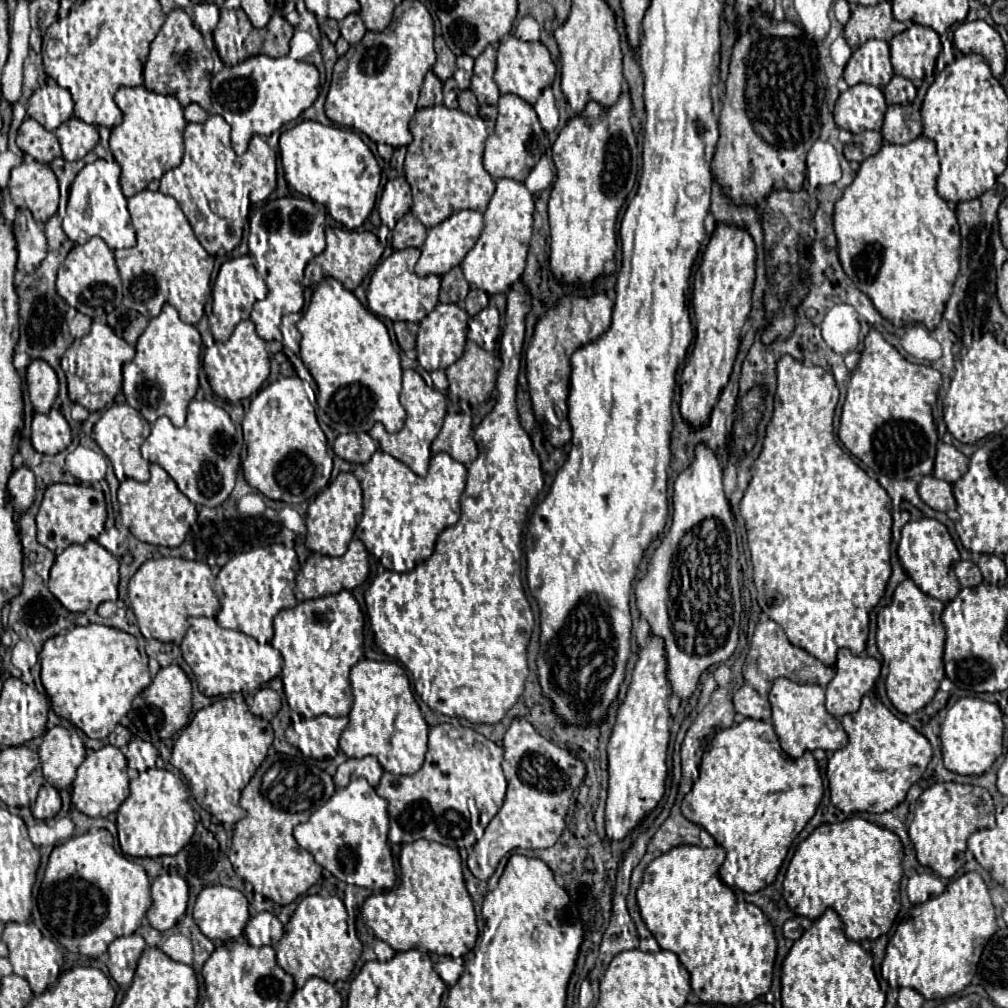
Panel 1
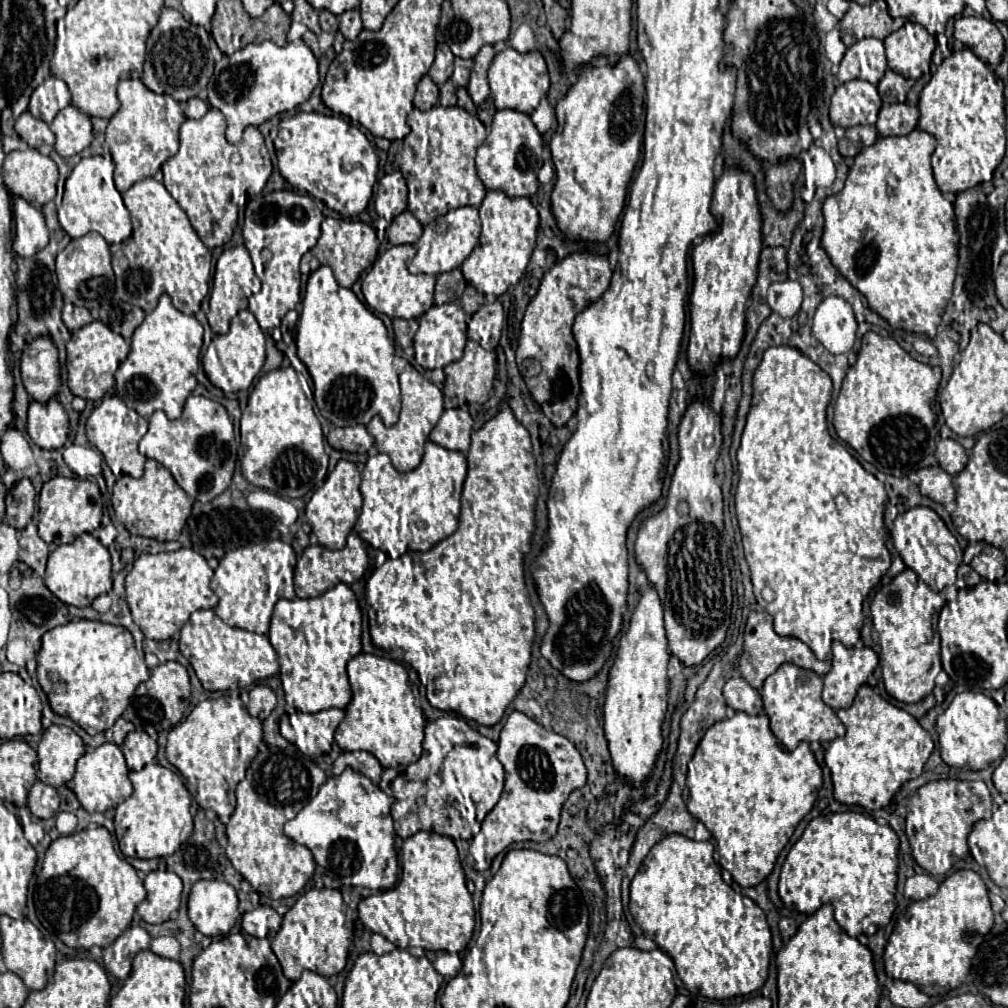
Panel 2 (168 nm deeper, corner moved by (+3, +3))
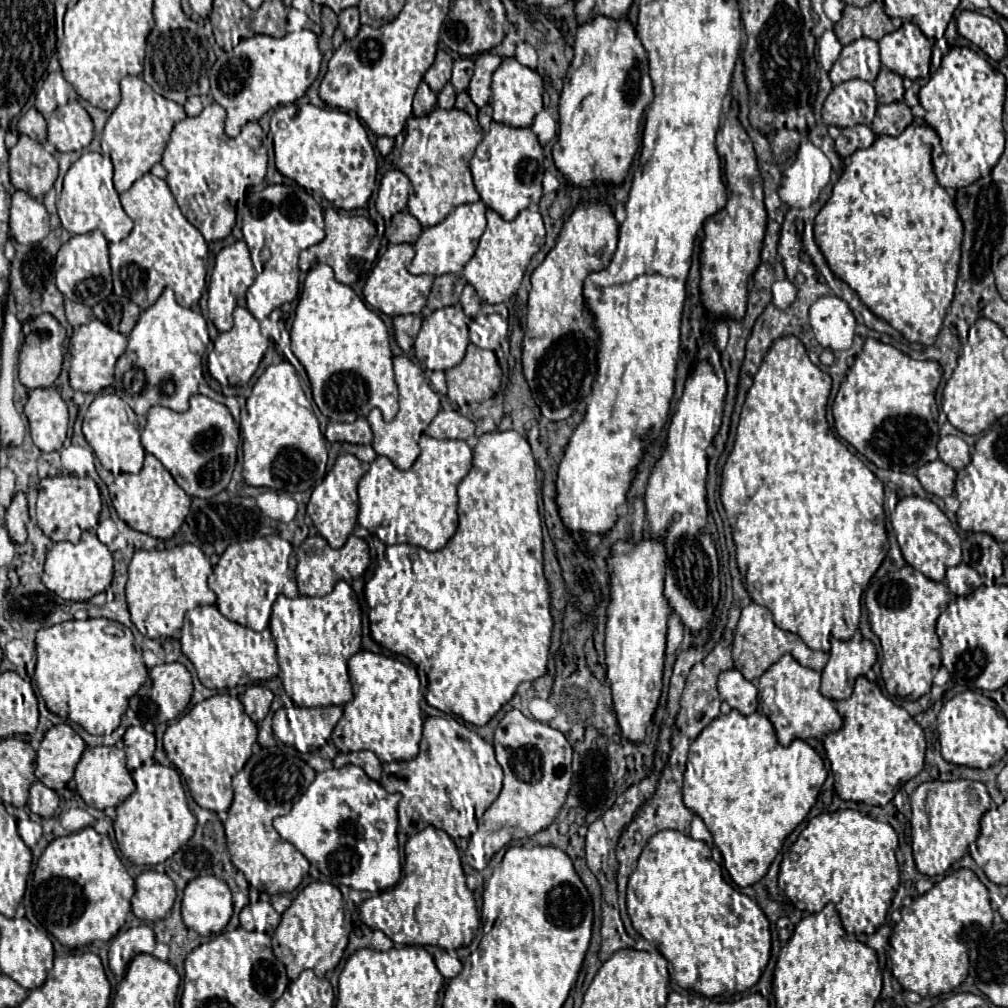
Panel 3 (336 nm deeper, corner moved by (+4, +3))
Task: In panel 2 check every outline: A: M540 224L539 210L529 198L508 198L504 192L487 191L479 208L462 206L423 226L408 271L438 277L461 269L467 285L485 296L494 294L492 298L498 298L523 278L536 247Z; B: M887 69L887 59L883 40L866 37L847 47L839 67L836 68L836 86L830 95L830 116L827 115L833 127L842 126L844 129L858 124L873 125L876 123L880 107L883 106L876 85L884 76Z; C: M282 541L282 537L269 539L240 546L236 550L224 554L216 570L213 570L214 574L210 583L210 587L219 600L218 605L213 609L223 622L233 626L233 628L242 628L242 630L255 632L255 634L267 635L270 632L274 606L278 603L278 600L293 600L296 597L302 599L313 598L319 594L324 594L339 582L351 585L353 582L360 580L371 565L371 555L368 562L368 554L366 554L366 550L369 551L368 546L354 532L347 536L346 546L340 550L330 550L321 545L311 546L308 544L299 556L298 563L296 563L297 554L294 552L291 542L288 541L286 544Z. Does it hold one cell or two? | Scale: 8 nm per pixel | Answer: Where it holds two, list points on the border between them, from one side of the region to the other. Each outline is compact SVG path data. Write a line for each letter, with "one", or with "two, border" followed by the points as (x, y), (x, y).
A: two, border (478, 208), (480, 221), (478, 241), (461, 263), (461, 268)
B: two, border (836, 84), (859, 78), (866, 79), (875, 85)
C: two, border (297, 563), (294, 566), (292, 577), (294, 593), (297, 596)

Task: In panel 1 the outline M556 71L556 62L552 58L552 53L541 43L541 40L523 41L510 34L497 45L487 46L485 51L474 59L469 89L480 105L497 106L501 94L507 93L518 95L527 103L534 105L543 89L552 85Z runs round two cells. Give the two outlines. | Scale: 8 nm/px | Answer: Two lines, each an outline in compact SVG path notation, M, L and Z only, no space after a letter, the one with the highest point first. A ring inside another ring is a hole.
M507 35L497 44L496 60L494 81L497 83L500 93L518 95L531 105L535 104L543 89L552 85L553 79L556 77L556 62L552 58L552 53L541 43L541 40L523 41L519 37Z
M490 44L479 57L474 59L473 76L469 89L480 105L498 105L501 93L494 81L496 58L497 45Z

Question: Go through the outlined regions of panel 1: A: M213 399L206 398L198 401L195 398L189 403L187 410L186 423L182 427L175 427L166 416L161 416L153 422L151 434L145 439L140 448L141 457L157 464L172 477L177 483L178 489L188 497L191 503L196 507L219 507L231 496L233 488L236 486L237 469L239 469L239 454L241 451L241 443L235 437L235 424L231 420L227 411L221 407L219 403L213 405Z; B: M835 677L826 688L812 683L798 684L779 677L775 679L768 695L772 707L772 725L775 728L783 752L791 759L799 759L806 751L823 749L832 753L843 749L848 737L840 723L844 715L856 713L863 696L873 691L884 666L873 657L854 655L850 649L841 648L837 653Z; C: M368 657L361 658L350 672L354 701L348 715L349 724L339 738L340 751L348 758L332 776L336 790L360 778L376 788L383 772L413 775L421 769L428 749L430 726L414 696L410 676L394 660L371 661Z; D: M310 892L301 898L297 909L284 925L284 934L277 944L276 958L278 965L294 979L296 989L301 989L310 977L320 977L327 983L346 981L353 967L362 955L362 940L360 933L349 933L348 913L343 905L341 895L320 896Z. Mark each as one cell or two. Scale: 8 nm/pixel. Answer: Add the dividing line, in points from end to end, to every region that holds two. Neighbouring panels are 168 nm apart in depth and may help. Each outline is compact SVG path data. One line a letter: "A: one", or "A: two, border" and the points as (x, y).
A: one
B: two, border (825, 688), (825, 707), (831, 714), (840, 719)
C: two, border (348, 758), (372, 755), (377, 759), (384, 771)
D: one

